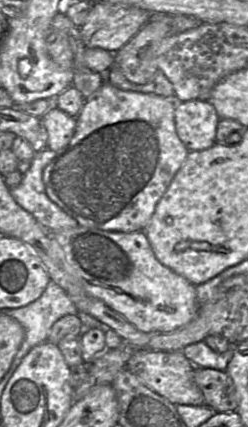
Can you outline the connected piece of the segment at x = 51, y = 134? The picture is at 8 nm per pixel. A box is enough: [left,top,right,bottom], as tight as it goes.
[40,108,77,152]

